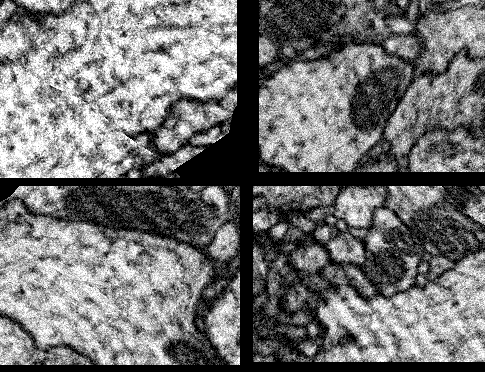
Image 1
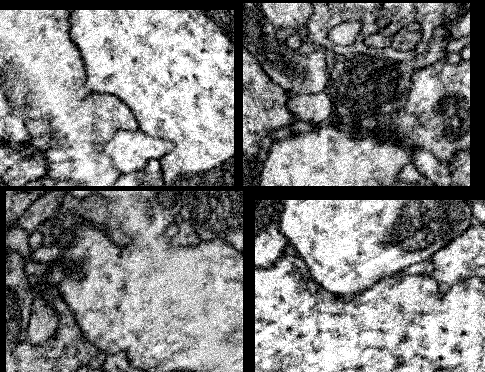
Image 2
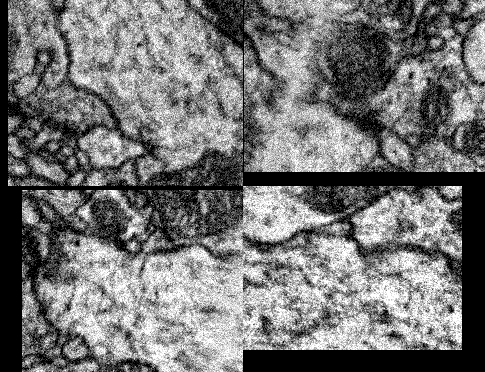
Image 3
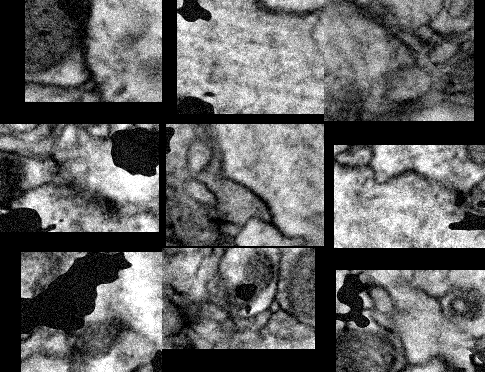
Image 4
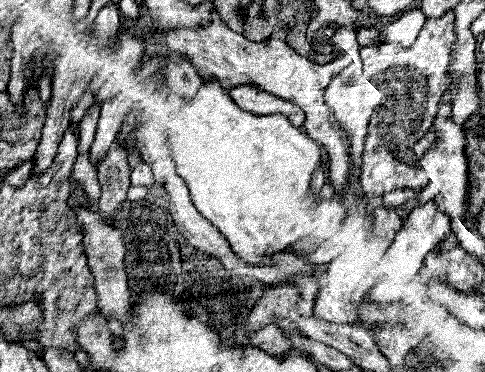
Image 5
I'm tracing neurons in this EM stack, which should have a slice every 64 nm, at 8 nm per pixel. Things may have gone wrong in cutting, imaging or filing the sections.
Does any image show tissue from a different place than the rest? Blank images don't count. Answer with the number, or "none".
5

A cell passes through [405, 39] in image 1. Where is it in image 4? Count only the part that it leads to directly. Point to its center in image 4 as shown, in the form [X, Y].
[384, 312]

